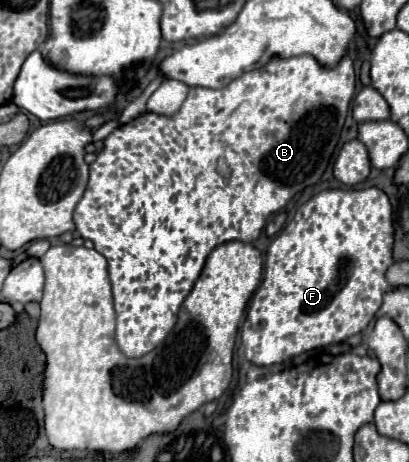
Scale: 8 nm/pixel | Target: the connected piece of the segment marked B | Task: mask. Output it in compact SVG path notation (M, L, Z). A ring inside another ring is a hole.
M304 54L304 56L294 56L294 58L270 58L268 64L264 64L258 70L250 70L244 72L242 76L234 78L232 84L212 90L212 88L190 88L188 98L184 100L182 108L178 110L178 114L174 116L158 116L152 112L146 112L142 116L138 116L134 122L116 128L106 140L104 140L104 148L102 152L96 156L96 162L90 164L90 180L88 180L88 188L82 196L82 200L78 202L76 210L74 210L74 224L78 234L84 240L92 240L94 248L106 256L108 260L108 272L110 272L110 282L112 282L112 292L114 292L114 308L116 308L116 344L118 348L128 356L128 358L140 358L148 352L152 352L158 344L164 342L164 338L168 336L168 332L174 328L176 320L178 320L178 310L184 302L184 298L190 294L196 278L202 272L202 266L206 262L206 256L224 242L230 240L238 240L238 242L254 242L258 240L266 218L270 214L276 214L278 210L282 210L288 200L302 192L304 188L316 184L340 138L340 130L344 126L346 114L348 114L348 106L350 100L354 96L356 90L356 72L354 72L354 62L350 60L350 56L346 54L334 68L324 68L318 64L316 58ZM220 158L226 160L226 174L220 172Z

